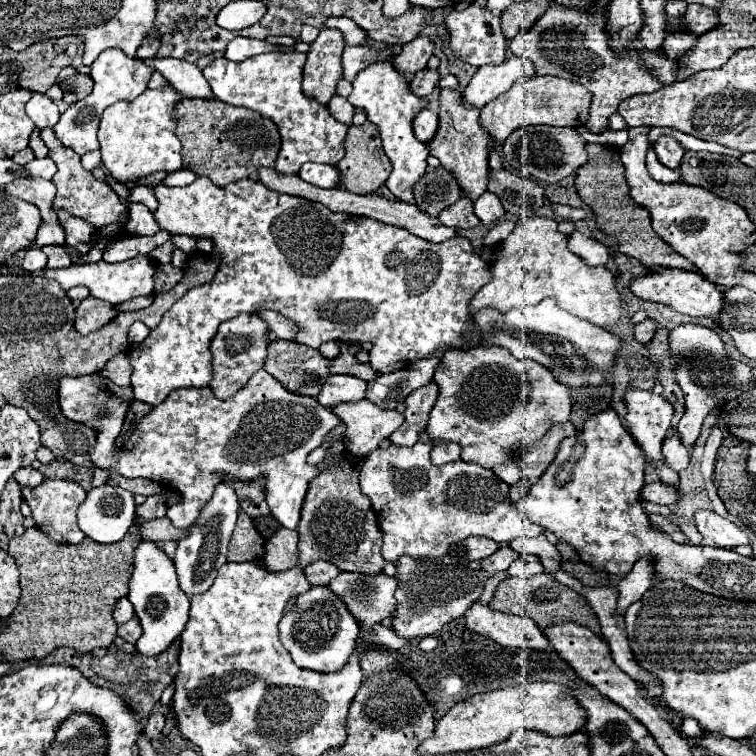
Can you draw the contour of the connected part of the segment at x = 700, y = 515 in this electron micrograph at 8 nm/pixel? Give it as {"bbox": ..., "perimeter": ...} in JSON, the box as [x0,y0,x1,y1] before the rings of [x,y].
{"bbox":[694,511,750,549],"perimeter":[[[696,511],[694,523],[702,537],[722,549],[734,549],[738,545],[750,545],[746,533],[732,521],[716,515],[714,511]]]}

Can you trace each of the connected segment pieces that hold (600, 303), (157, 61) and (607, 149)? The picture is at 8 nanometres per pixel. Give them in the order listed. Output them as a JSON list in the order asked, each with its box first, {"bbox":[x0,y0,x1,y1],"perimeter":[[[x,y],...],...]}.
[{"bbox":[470,217,622,327],"perimeter":[[[546,217],[520,219],[510,237],[500,243],[500,255],[490,263],[492,281],[486,283],[470,303],[474,315],[482,307],[510,311],[512,307],[536,305],[546,297],[554,297],[560,309],[586,319],[598,327],[614,325],[622,317],[620,295],[614,287],[614,275],[606,267],[588,267],[578,255],[566,247],[566,235],[558,233],[558,223]]]},{"bbox":[152,57,212,99],"perimeter":[[[154,57],[152,67],[160,71],[166,81],[178,89],[184,97],[200,97],[200,99],[210,99],[212,91],[208,81],[204,79],[202,71],[184,59],[172,59],[172,57]]]},{"bbox":[574,143,696,271],"perimeter":[[[588,143],[588,161],[576,171],[574,185],[578,191],[578,197],[582,203],[586,203],[594,211],[596,225],[602,233],[612,235],[618,241],[618,249],[624,255],[630,255],[638,259],[644,267],[676,267],[684,271],[694,271],[696,267],[676,251],[670,251],[670,247],[656,235],[656,231],[650,225],[650,213],[632,203],[628,195],[628,181],[624,177],[624,165],[620,161],[620,149],[612,145],[600,145],[600,143]]]}]

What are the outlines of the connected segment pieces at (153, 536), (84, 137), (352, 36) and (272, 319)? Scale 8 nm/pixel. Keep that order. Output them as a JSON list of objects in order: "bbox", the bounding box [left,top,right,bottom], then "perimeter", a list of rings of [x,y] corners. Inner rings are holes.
[{"bbox":[140,517,188,541],"perimeter":[[[167,517],[140,523],[142,537],[150,541],[180,541],[186,537],[186,531],[188,529],[176,529]]]},{"bbox":[54,49,152,155],"perimeter":[[[106,49],[104,53],[100,53],[100,57],[92,63],[92,73],[94,73],[94,91],[84,97],[82,101],[72,103],[60,117],[60,121],[54,127],[56,137],[70,149],[74,149],[78,155],[84,155],[88,151],[98,149],[98,139],[96,139],[96,131],[98,131],[98,123],[102,117],[102,111],[106,107],[110,107],[112,103],[120,101],[120,99],[136,99],[150,81],[152,69],[140,61],[140,59],[130,59],[124,57],[124,53],[120,49]]]},{"bbox":[326,17,368,45],"perimeter":[[[346,17],[328,19],[328,21],[326,21],[326,27],[336,27],[336,29],[340,29],[342,35],[344,35],[344,41],[346,41],[348,45],[362,45],[362,43],[368,39],[368,35],[364,35],[362,29],[356,27],[356,23],[350,21],[350,19],[346,19]]]},{"bbox":[260,311,298,341],"perimeter":[[[260,311],[260,317],[270,325],[270,331],[280,337],[280,339],[290,339],[294,341],[298,329],[294,321],[288,321],[284,315],[276,313],[276,311]]]}]

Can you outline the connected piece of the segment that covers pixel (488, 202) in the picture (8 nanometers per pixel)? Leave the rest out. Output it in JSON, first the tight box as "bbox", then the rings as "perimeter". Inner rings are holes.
{"bbox":[474,191,506,225],"perimeter":[[[486,191],[480,199],[474,201],[474,213],[482,221],[482,225],[494,225],[506,215],[500,199],[490,191]]]}

